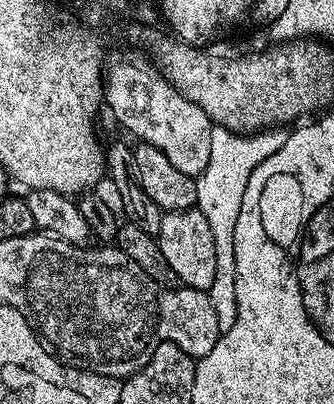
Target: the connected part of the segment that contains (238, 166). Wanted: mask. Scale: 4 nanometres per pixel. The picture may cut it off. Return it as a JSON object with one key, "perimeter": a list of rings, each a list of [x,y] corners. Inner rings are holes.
{"perimeter":[[[215,126],[212,130],[212,150],[208,157],[208,166],[202,175],[197,177],[196,207],[208,218],[208,226],[212,229],[212,240],[216,242],[216,278],[212,278],[209,288],[210,301],[216,310],[219,329],[232,326],[236,318],[236,218],[240,218],[240,202],[244,202],[244,190],[248,186],[248,178],[252,178],[252,170],[264,162],[264,158],[272,158],[280,146],[284,146],[287,133],[275,126],[253,134],[230,132],[227,128]]]}

